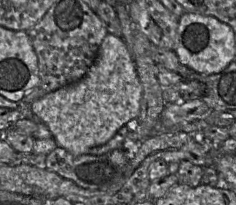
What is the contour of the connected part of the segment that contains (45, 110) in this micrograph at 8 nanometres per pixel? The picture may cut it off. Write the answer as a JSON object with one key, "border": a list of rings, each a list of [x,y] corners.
{"border":[[[108,33],[103,39],[97,57],[86,75],[77,82],[59,88],[34,100],[32,112],[52,133],[57,147],[62,147],[74,156],[89,154],[93,147],[106,144],[129,121],[140,115],[143,88],[134,59],[121,37]]]}

